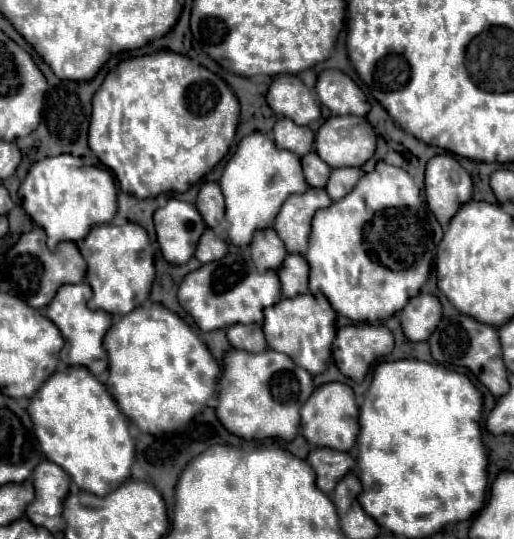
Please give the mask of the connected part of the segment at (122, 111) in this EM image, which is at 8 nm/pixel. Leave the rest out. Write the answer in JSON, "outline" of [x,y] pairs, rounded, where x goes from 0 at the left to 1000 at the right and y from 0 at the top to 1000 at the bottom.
{"outline":[[[307,95],[300,102],[233,113],[210,132],[183,176],[171,269],[187,291],[222,317],[241,358],[268,369],[304,365],[319,354],[354,358],[440,291],[459,250],[463,213],[463,184],[440,150],[350,98]]]}

